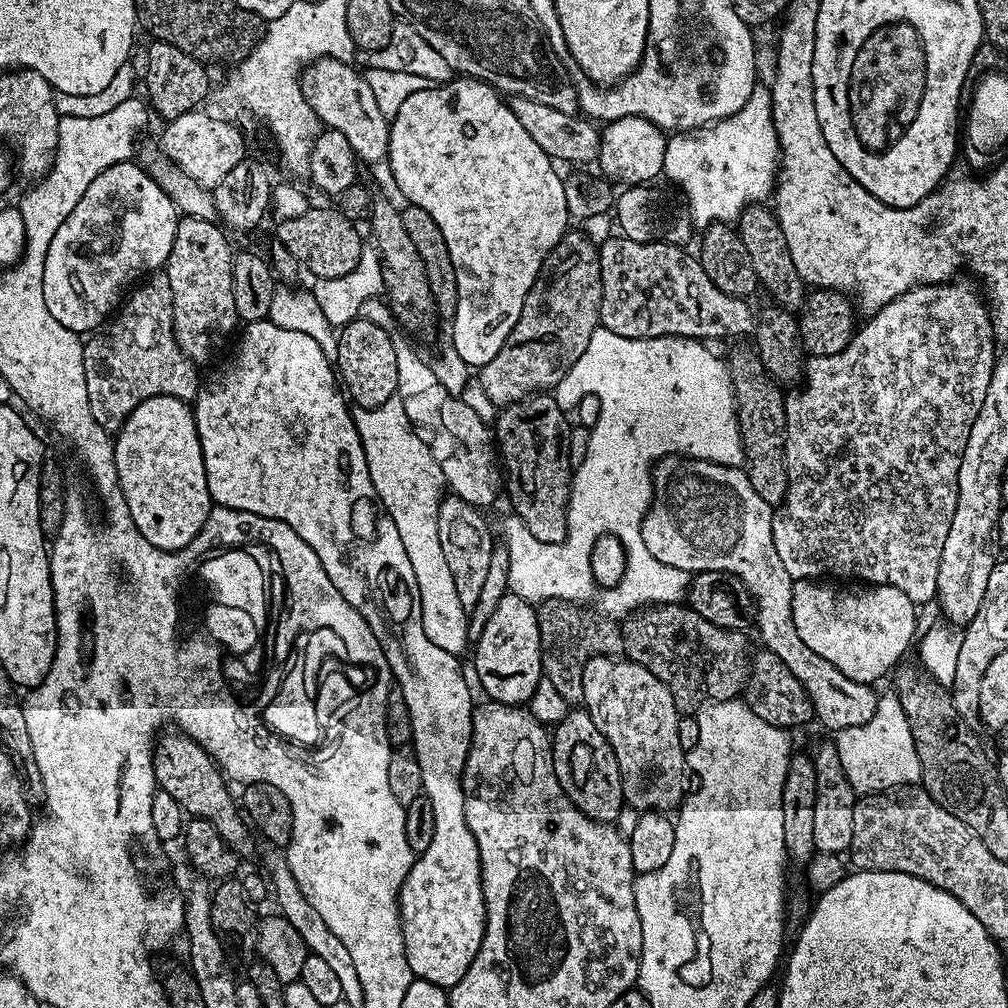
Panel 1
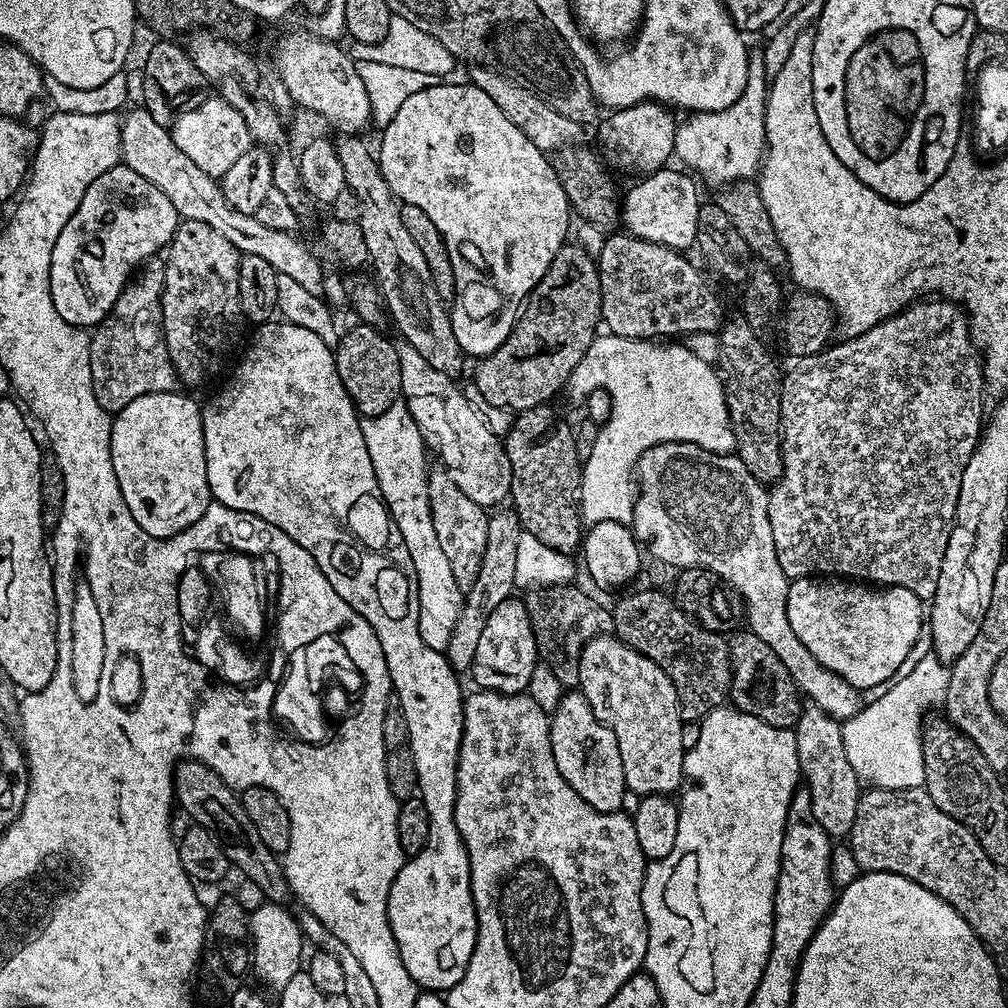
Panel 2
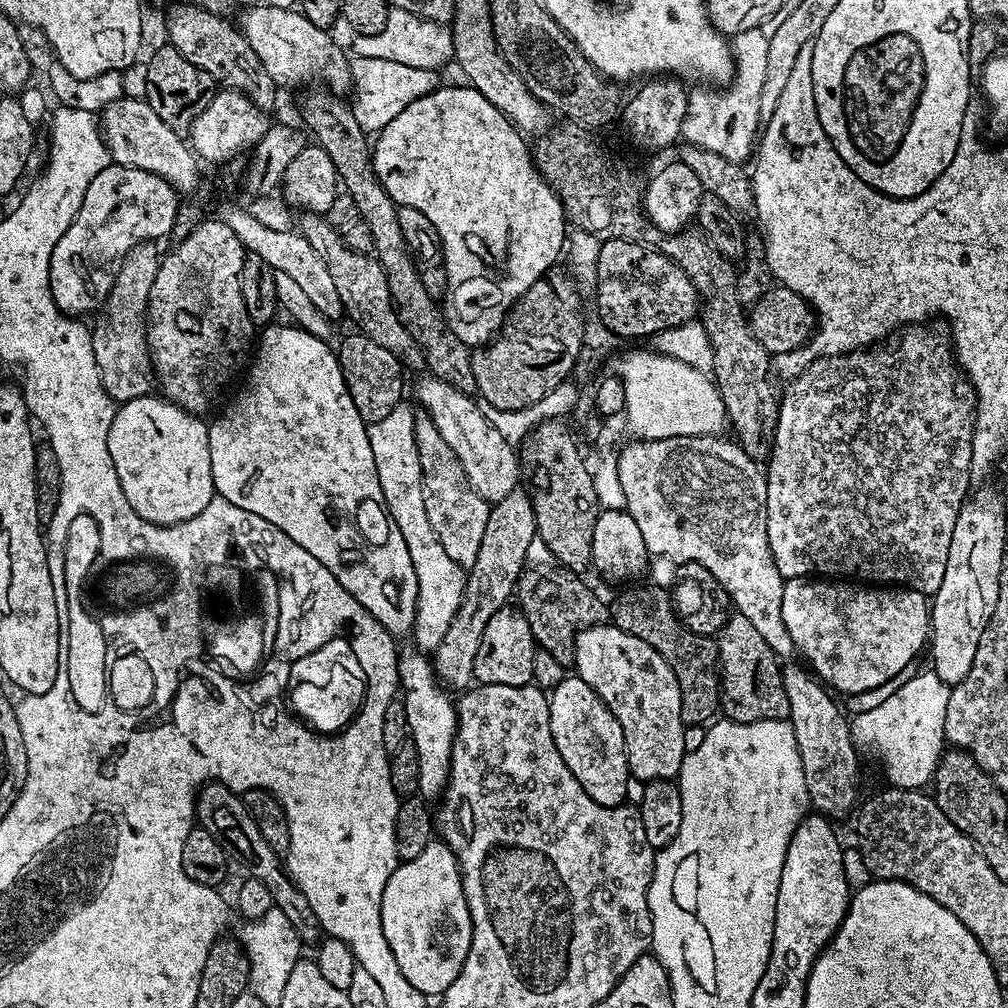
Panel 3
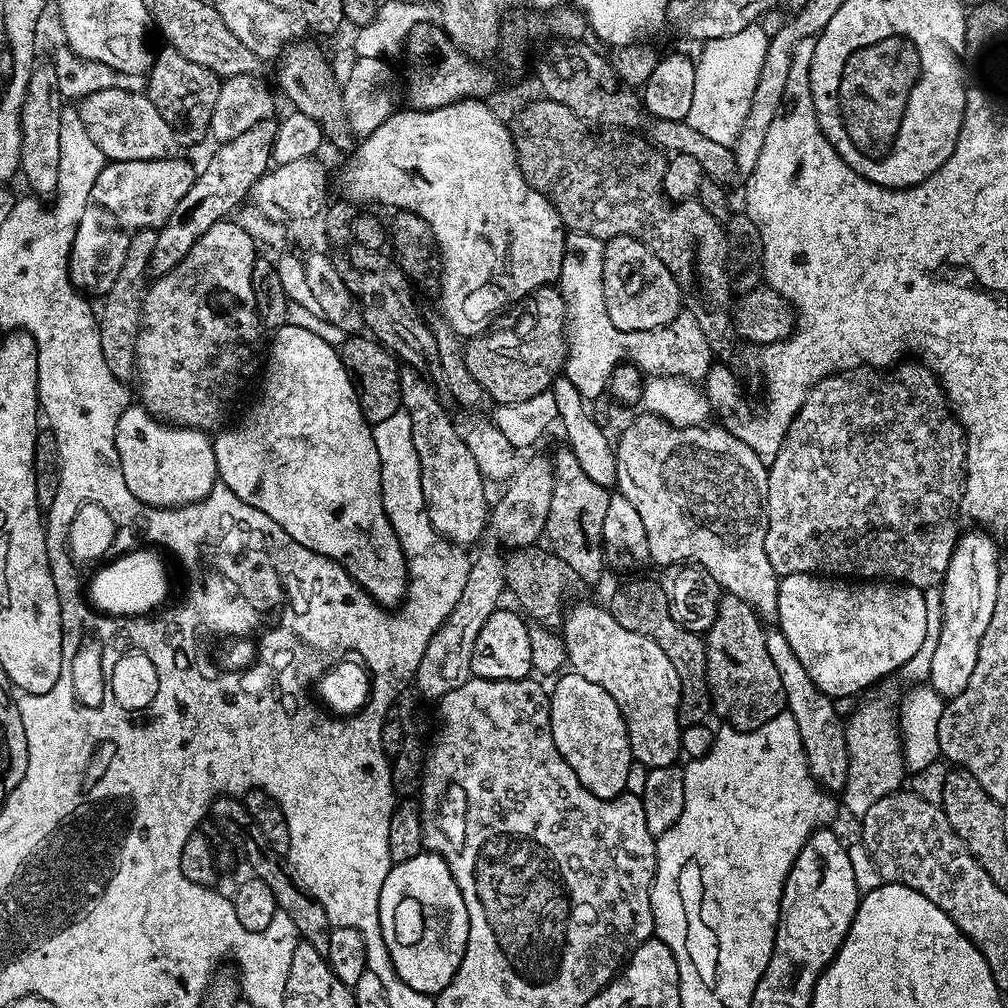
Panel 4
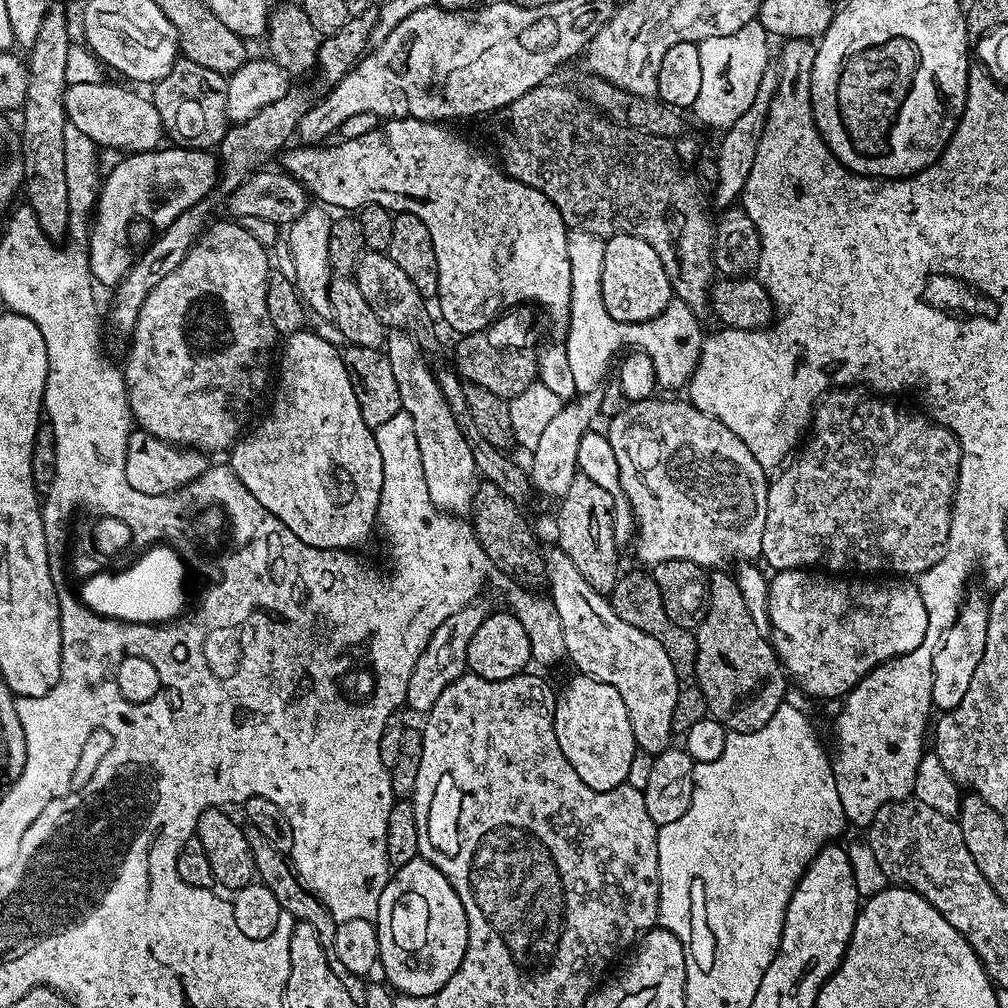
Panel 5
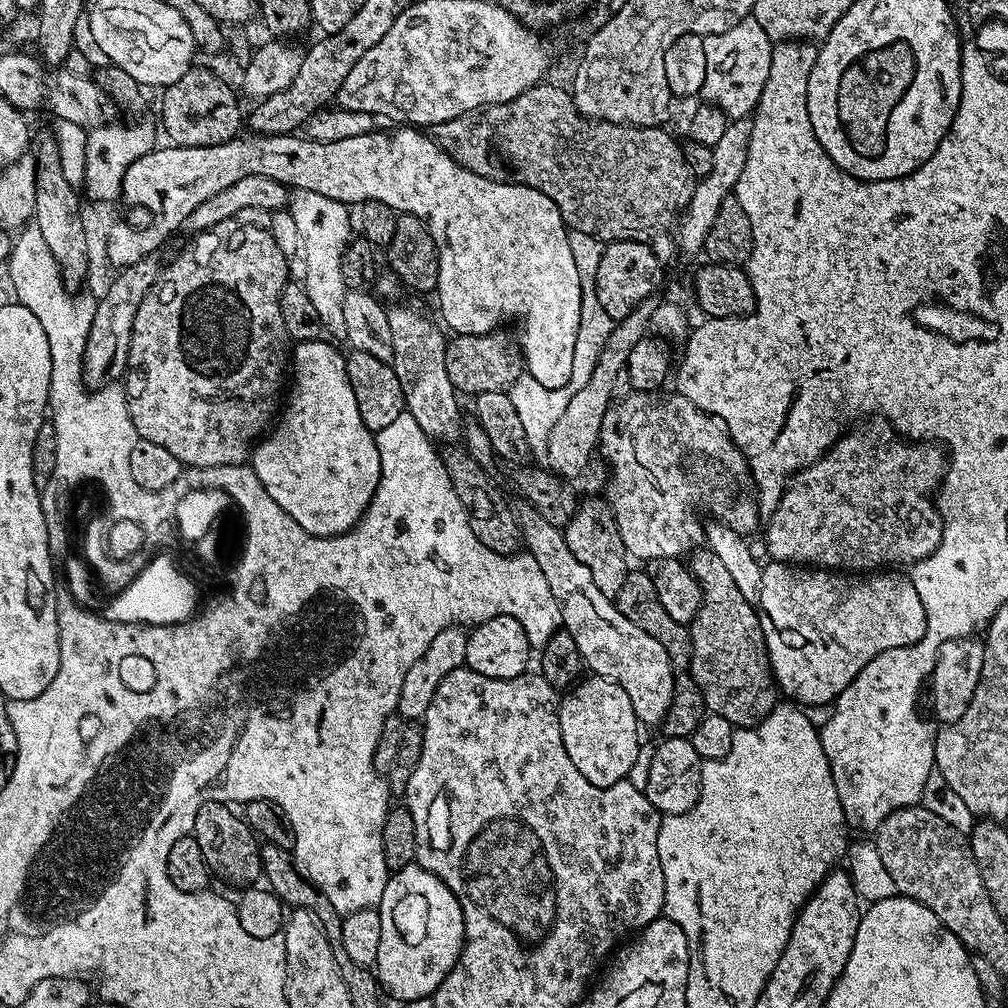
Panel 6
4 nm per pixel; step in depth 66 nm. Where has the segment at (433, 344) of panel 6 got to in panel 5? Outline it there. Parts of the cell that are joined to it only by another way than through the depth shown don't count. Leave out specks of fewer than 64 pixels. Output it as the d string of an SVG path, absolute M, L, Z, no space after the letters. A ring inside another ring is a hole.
M392 330L387 333L386 351L394 379L398 381L400 407L414 422L414 438L418 438L420 465L426 478L426 490L432 505L456 514L468 514L472 510L472 498L478 487L478 473L469 437L462 434L454 413L436 381L433 365L427 364L425 353L407 332Z

